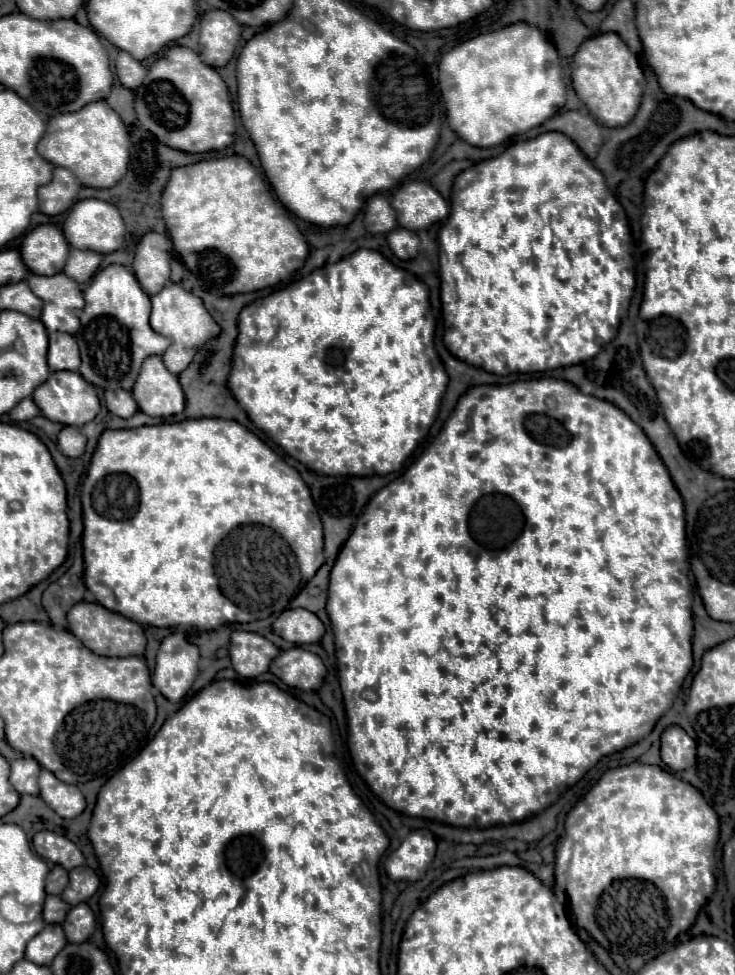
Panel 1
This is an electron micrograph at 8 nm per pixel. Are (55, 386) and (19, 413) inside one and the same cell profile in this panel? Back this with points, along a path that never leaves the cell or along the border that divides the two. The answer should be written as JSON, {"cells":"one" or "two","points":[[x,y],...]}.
{"cells":"two","points":[[32,397],[35,401],[35,404],[38,406],[38,409],[40,410],[41,414]]}

